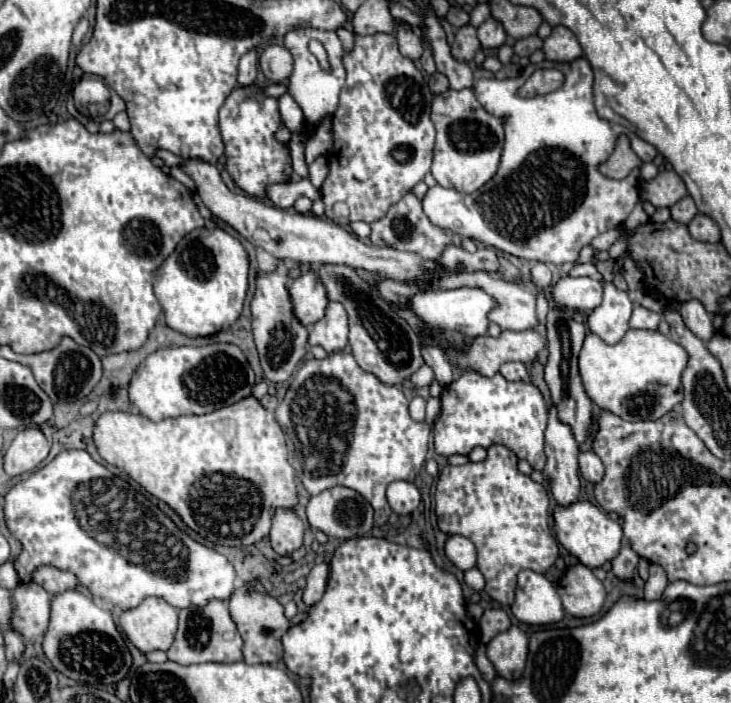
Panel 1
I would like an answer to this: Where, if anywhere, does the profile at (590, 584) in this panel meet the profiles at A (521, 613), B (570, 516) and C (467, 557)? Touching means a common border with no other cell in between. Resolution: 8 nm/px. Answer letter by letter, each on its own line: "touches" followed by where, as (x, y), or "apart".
A: touches (560, 599)
B: touches (585, 565)
C: apart

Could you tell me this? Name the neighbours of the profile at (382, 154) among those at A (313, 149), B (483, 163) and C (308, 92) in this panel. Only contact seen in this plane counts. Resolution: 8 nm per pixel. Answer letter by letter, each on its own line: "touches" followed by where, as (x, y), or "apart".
A: touches (332, 134)
B: touches (434, 133)
C: touches (343, 83)

